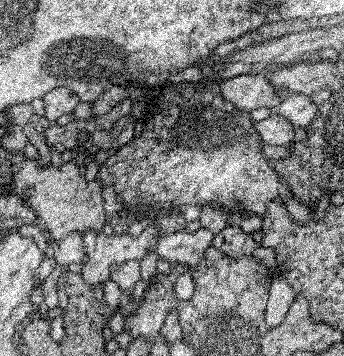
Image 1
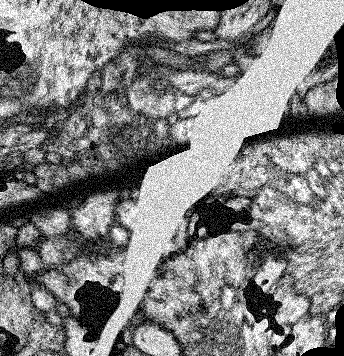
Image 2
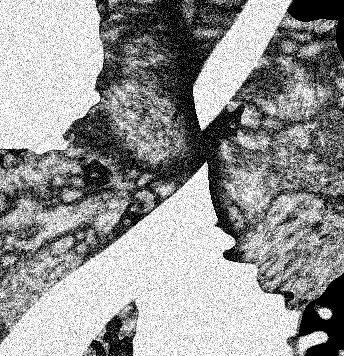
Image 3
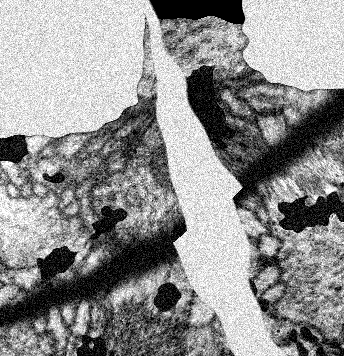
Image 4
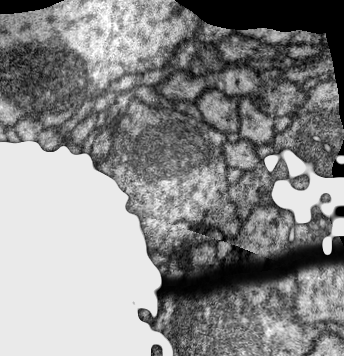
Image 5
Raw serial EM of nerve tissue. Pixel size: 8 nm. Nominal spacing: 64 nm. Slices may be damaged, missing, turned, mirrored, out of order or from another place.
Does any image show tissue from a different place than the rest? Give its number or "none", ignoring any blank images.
none

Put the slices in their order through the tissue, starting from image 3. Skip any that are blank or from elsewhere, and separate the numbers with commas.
3, 5, 4, 1, 2

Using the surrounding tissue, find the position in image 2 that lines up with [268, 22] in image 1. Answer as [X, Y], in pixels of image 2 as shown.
[193, 37]

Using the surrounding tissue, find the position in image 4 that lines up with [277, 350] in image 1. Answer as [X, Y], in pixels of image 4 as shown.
[198, 350]

